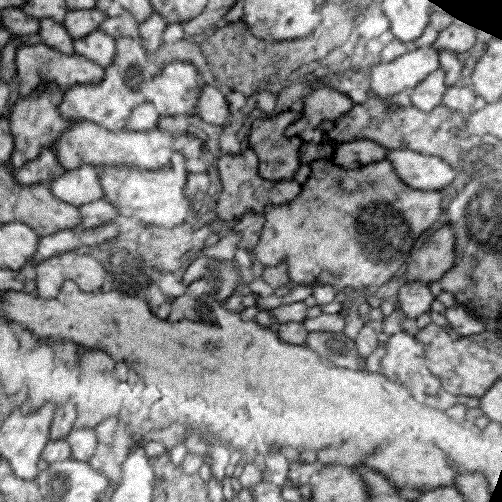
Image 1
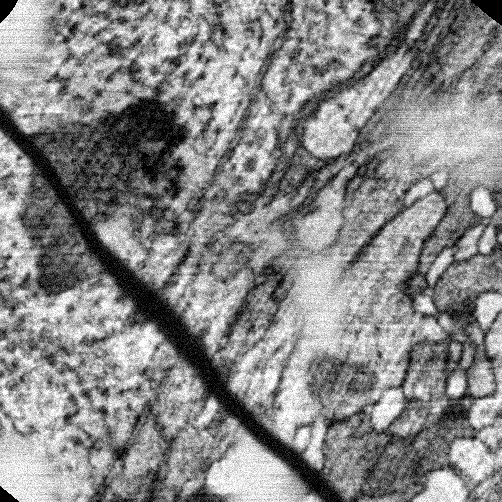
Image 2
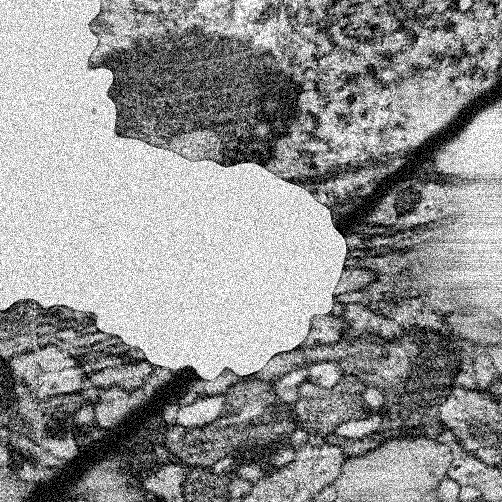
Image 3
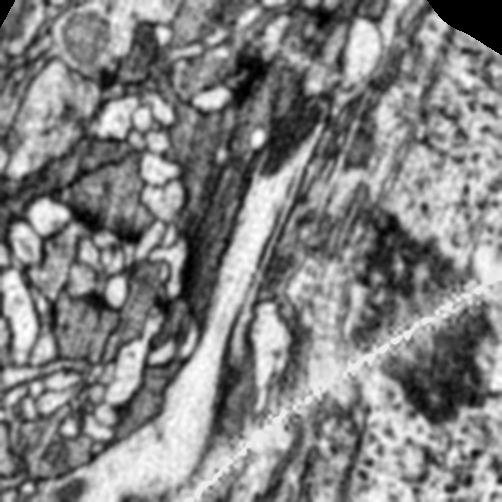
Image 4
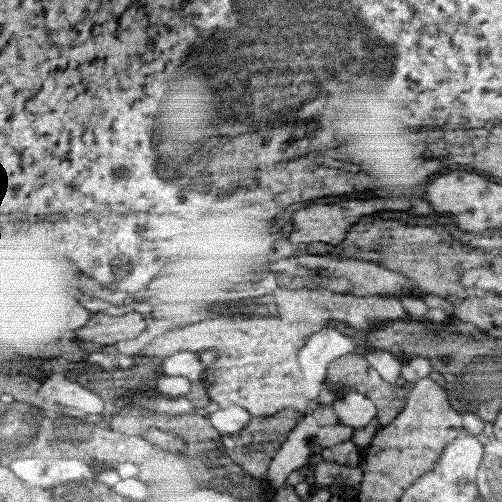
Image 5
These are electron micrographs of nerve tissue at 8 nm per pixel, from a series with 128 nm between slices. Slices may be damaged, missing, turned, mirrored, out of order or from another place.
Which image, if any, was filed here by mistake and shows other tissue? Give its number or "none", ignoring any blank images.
1

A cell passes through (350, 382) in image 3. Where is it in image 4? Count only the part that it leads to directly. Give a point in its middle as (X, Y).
(142, 288)

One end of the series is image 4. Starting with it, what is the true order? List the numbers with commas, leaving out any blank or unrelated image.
4, 5, 2, 3

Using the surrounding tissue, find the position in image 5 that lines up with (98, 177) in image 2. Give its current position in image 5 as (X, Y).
(305, 53)

